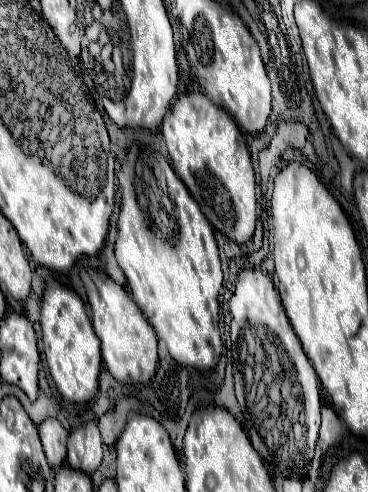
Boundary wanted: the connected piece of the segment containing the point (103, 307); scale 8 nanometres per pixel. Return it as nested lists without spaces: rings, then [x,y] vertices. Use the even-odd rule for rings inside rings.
[[[93,269],[83,271],[81,279],[87,289],[91,305],[91,321],[95,335],[101,341],[101,357],[105,369],[123,385],[147,385],[157,371],[157,335],[143,313],[137,309],[133,297],[105,273]]]

